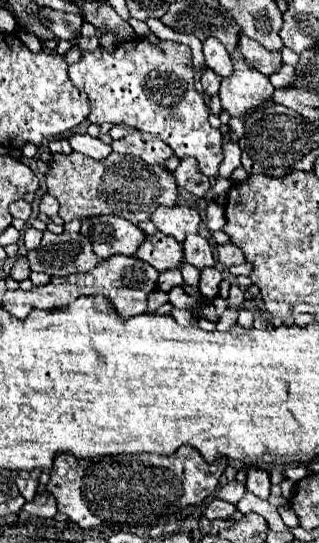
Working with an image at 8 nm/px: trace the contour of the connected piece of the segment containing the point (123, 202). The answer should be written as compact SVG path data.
M72 152L68 156L54 154L50 166L52 168L46 176L46 186L48 194L52 194L60 202L58 216L64 222L98 214L114 214L136 224L148 220L154 208L176 206L178 200L178 186L174 184L174 176L164 166L146 164L138 156L126 158L112 152L112 156L98 162L78 152Z

